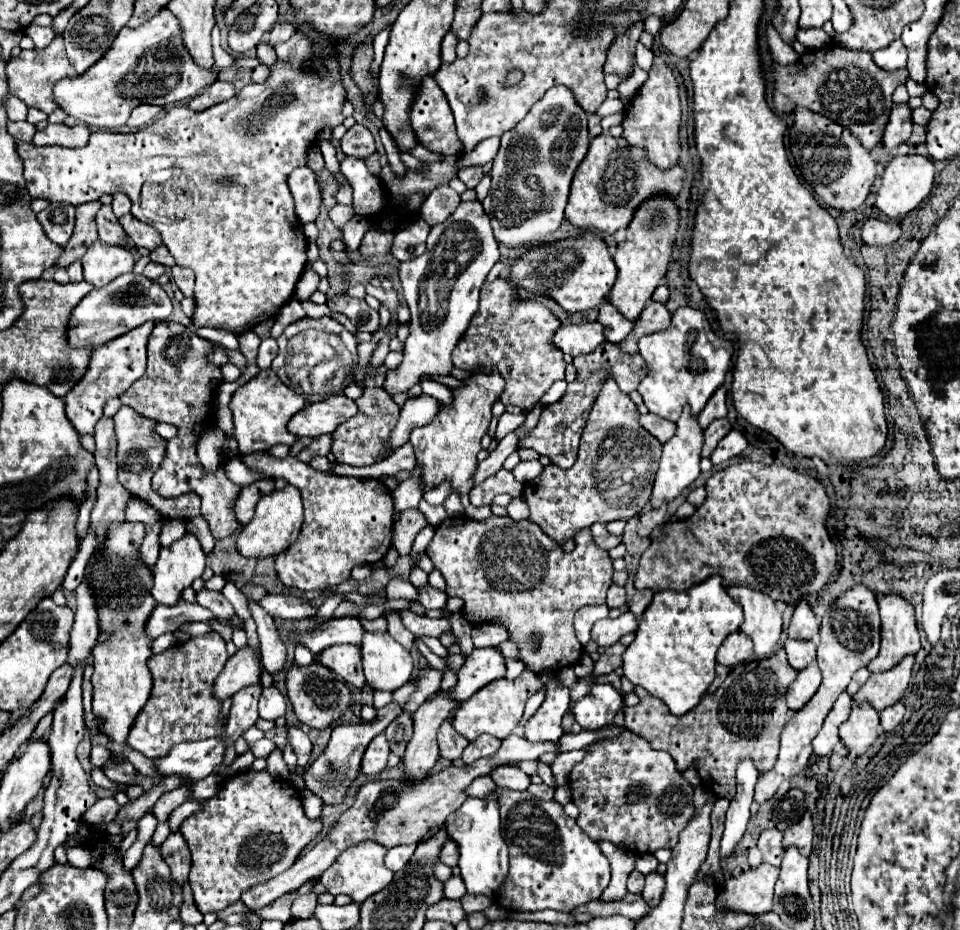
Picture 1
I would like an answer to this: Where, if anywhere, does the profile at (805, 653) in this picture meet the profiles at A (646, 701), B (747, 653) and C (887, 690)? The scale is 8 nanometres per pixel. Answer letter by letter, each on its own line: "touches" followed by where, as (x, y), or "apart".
A: touches (788, 661)
B: apart
C: apart

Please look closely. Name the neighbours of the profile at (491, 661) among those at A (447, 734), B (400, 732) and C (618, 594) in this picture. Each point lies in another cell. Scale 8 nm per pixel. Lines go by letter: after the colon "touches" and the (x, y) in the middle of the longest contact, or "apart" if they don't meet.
A: apart
B: apart
C: apart

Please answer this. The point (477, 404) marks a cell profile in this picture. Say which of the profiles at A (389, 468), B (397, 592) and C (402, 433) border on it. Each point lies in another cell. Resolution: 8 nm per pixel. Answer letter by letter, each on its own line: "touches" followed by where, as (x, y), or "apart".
A: touches (414, 452)
B: apart
C: touches (425, 424)

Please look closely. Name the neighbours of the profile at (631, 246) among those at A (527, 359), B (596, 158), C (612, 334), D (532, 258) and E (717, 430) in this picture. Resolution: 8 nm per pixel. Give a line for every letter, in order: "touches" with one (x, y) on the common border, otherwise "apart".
A: apart
B: touches (646, 201)
C: touches (619, 312)
D: touches (616, 275)
E: apart

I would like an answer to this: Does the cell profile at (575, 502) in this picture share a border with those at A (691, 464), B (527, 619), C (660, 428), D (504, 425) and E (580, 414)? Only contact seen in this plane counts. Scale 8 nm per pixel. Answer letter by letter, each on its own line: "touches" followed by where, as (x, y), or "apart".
A: touches (655, 473)
B: touches (544, 532)
C: touches (648, 431)
D: apart
E: touches (587, 420)

